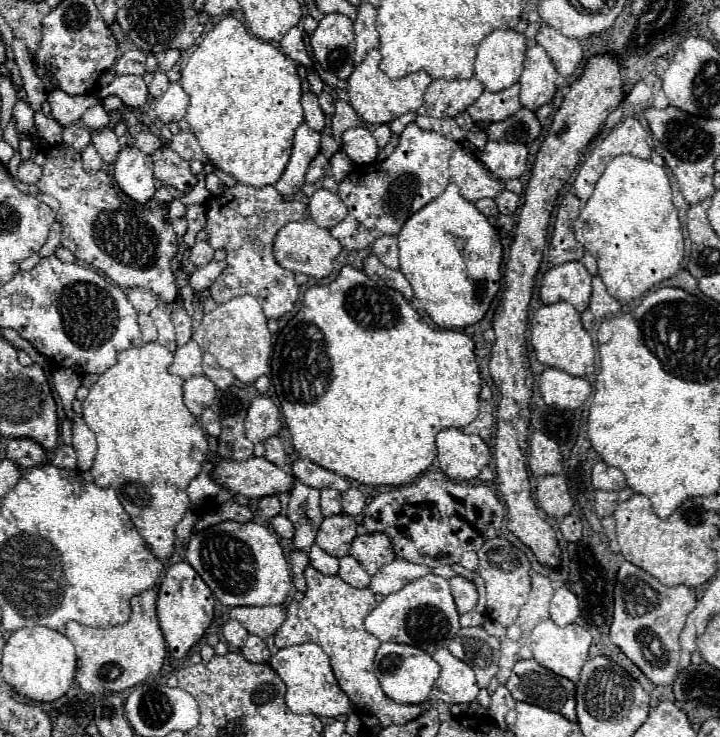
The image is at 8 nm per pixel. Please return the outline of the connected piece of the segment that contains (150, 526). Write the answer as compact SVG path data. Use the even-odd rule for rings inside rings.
M157 341L121 351L117 355L117 363L97 379L97 383L89 389L87 399L83 401L83 419L95 433L99 445L91 469L95 485L113 487L117 491L117 497L129 513L133 525L162 562L173 553L175 527L189 511L189 497L185 489L207 463L209 449L207 437L199 427L197 417L191 415L191 411L183 403L183 379L169 373L171 363L173 353L169 353Z

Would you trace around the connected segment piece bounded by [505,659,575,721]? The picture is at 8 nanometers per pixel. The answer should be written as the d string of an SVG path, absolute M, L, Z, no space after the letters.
M517 661L505 687L515 701L557 711L575 721L575 683L551 673L537 661Z

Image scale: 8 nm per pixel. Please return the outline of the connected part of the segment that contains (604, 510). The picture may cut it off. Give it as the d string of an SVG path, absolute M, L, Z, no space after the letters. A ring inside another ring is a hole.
M625 487L621 491L597 491L595 493L595 509L599 517L605 515L613 515L613 511L617 509L617 505L621 501L627 501L635 491L631 487Z

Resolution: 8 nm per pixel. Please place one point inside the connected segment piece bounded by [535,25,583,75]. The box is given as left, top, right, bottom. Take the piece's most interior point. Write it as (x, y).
(566, 52)

